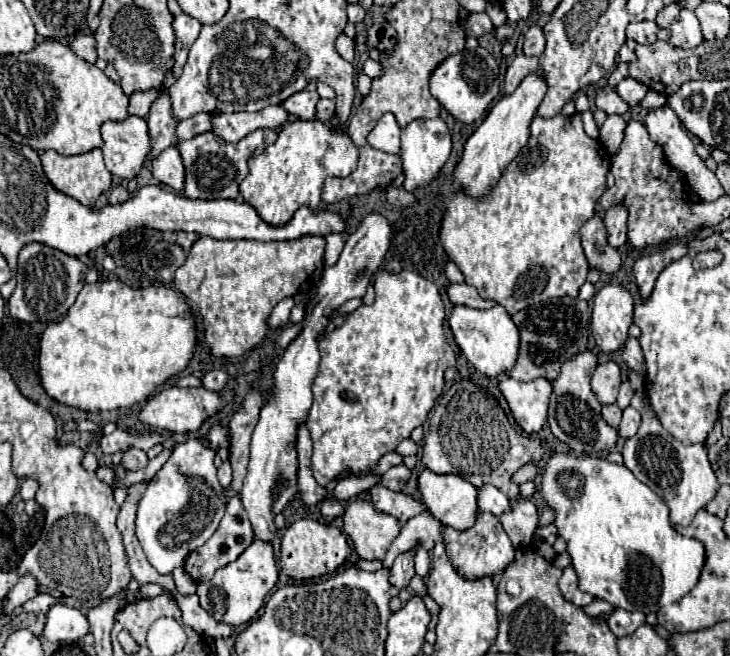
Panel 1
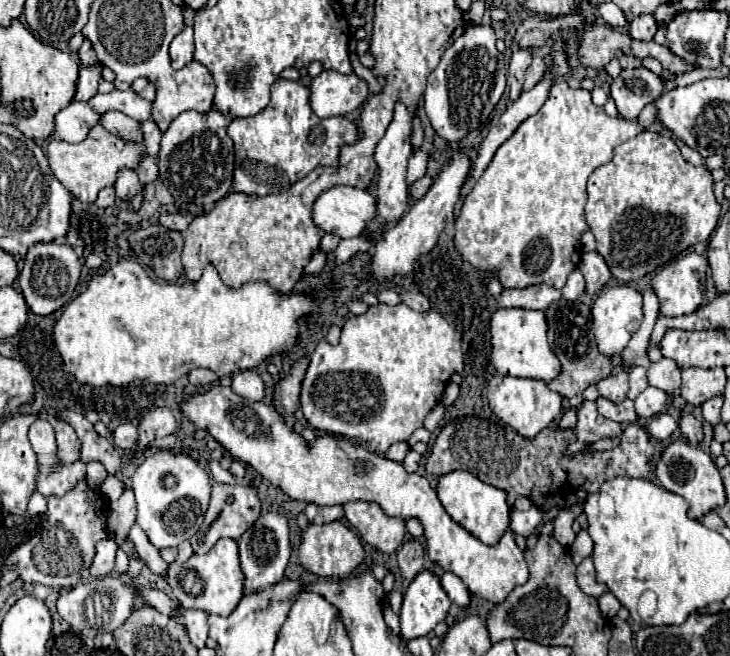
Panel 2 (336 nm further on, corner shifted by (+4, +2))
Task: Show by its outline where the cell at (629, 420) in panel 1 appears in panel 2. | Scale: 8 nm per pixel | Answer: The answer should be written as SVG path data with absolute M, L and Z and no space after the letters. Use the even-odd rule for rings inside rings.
M645 388L637 398L635 398L635 410L639 414L639 418L643 420L651 420L657 414L667 412L671 404L671 396L659 388Z

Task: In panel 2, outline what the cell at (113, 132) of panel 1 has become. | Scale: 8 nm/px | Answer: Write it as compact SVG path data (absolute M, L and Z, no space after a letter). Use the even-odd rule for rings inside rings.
M71 102L67 108L55 114L55 130L53 136L65 142L81 142L85 140L89 128L93 128L101 120L87 102Z

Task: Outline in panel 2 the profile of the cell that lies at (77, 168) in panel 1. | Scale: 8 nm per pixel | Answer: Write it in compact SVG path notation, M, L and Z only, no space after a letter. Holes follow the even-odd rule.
M153 120L139 122L143 130L143 140L141 142L127 142L111 132L107 132L101 124L91 128L87 138L79 144L71 144L65 140L53 138L47 146L47 156L49 156L49 166L53 174L59 178L59 182L81 202L93 202L99 194L99 190L113 186L117 172L123 168L137 170L139 160L143 156L157 156L159 154L159 142L161 142L161 130Z

